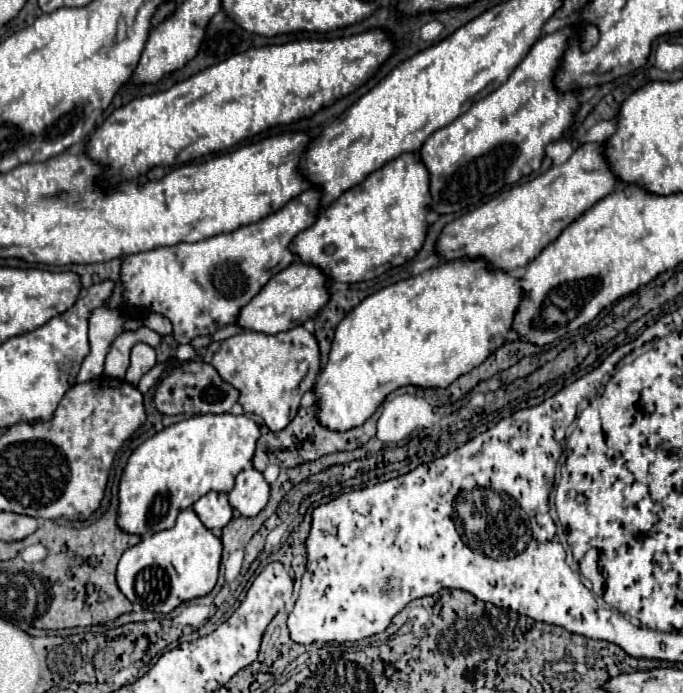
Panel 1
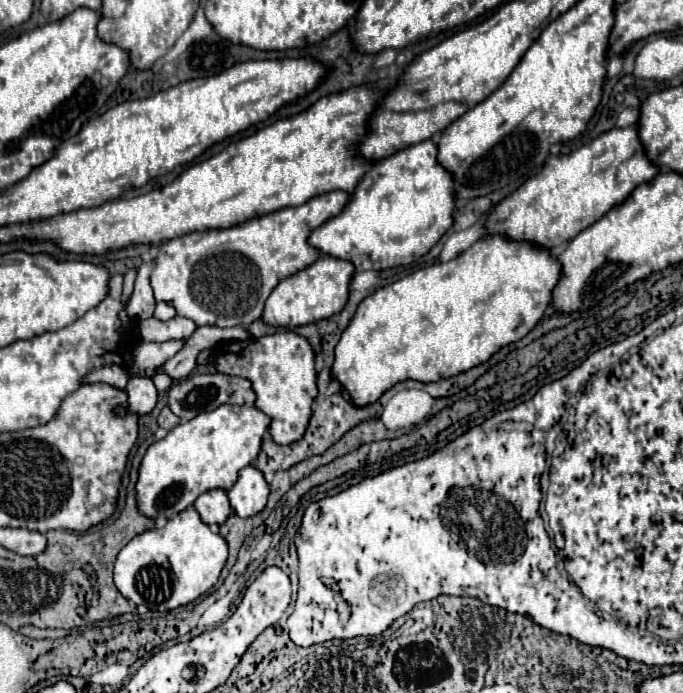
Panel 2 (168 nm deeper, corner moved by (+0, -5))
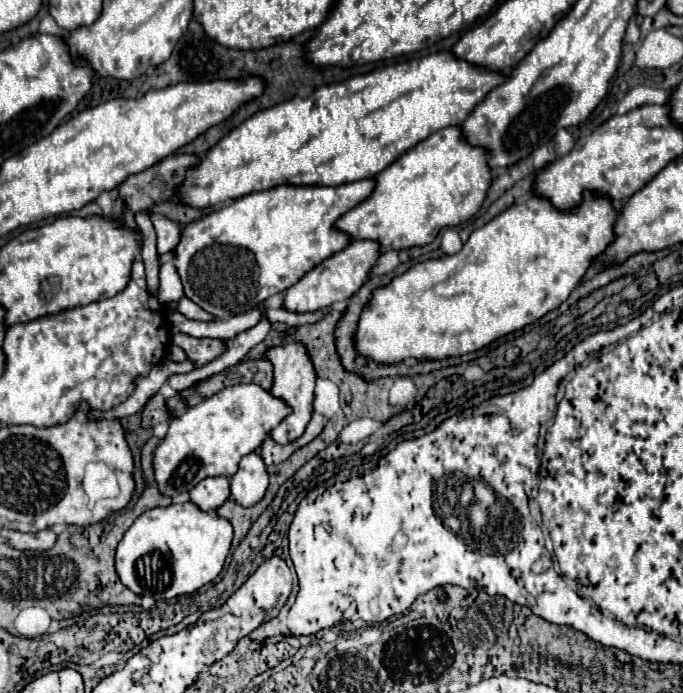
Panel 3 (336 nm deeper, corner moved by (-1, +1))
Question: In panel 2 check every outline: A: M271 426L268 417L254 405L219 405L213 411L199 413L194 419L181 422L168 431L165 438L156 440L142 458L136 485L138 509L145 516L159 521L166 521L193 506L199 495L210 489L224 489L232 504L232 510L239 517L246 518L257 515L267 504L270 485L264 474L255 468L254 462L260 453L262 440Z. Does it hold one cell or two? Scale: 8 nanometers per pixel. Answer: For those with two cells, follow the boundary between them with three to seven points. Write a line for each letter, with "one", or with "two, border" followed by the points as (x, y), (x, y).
A: two, border (253, 464), (244, 466), (238, 472), (232, 486), (226, 491)

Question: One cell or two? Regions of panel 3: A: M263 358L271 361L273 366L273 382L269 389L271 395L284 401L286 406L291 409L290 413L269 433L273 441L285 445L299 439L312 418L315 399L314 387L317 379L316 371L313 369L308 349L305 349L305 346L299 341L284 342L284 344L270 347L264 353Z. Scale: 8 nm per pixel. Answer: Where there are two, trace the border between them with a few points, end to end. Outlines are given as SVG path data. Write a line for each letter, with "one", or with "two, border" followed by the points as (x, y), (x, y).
A: one

